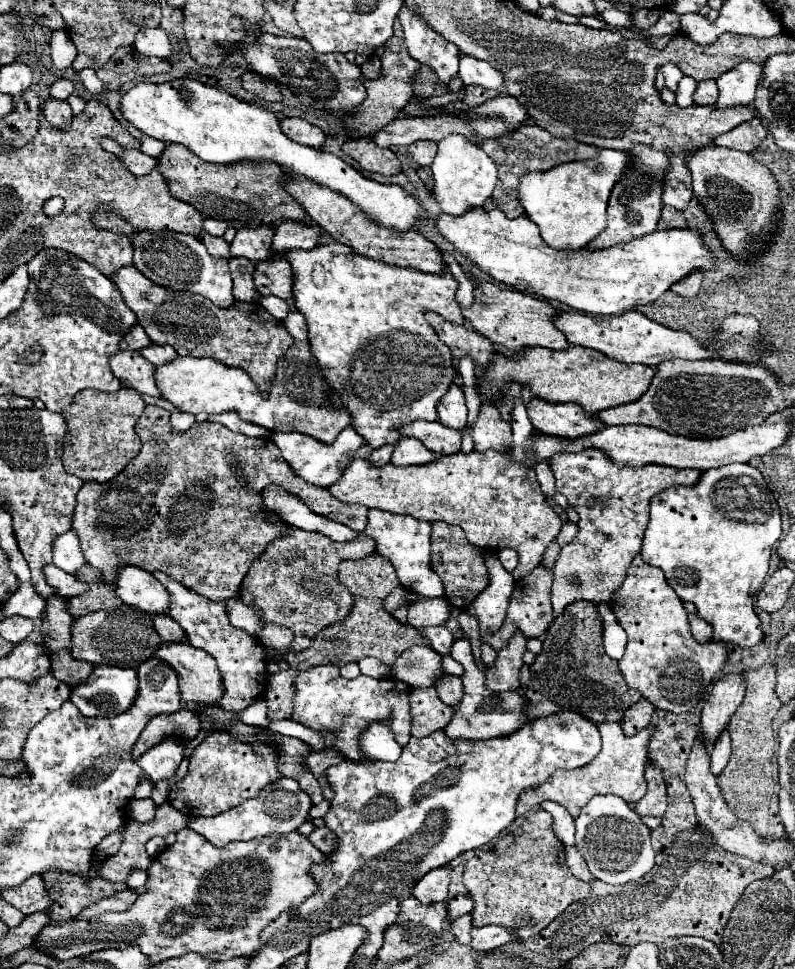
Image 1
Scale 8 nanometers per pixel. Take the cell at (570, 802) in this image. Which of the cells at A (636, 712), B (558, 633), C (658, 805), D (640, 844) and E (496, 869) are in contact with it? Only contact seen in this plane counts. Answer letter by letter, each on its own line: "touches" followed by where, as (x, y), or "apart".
A: touches (635, 733)
B: touches (608, 720)
C: touches (646, 784)
D: touches (601, 795)
E: touches (529, 812)

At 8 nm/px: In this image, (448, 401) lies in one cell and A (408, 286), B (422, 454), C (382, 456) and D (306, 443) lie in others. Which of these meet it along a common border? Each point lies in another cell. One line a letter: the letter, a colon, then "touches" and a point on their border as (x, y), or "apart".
A: touches (441, 398)
B: apart
C: apart
D: apart

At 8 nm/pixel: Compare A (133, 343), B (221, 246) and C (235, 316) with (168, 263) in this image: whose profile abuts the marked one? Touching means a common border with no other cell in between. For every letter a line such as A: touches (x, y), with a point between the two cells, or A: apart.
A: apart
B: touches (216, 257)
C: touches (181, 290)

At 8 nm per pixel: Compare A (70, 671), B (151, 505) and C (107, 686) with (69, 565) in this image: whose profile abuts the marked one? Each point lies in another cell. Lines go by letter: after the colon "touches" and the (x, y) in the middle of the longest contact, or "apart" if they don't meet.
A: apart
B: touches (76, 535)
C: apart

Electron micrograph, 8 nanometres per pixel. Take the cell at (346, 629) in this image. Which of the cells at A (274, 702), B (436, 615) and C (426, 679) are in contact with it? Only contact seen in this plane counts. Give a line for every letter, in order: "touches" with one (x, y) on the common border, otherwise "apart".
A: touches (297, 668)
B: touches (415, 627)
C: touches (408, 648)

